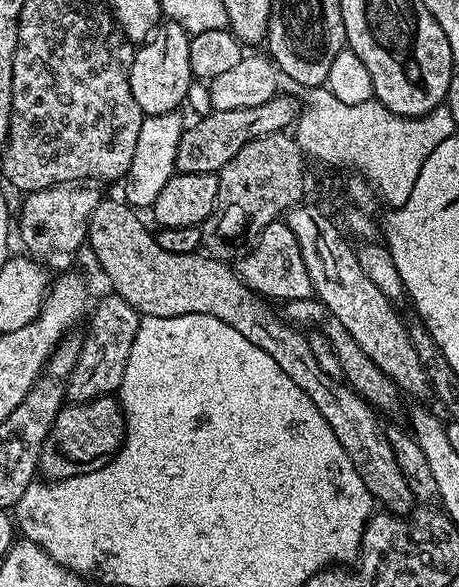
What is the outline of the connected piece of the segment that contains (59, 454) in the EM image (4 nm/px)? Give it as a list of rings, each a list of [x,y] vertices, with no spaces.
[[[105,395],[87,403],[66,403],[58,411],[48,437],[40,449],[38,470],[46,481],[57,481],[83,475],[100,469],[114,459],[126,436],[126,419],[122,415],[122,404],[114,395]]]

